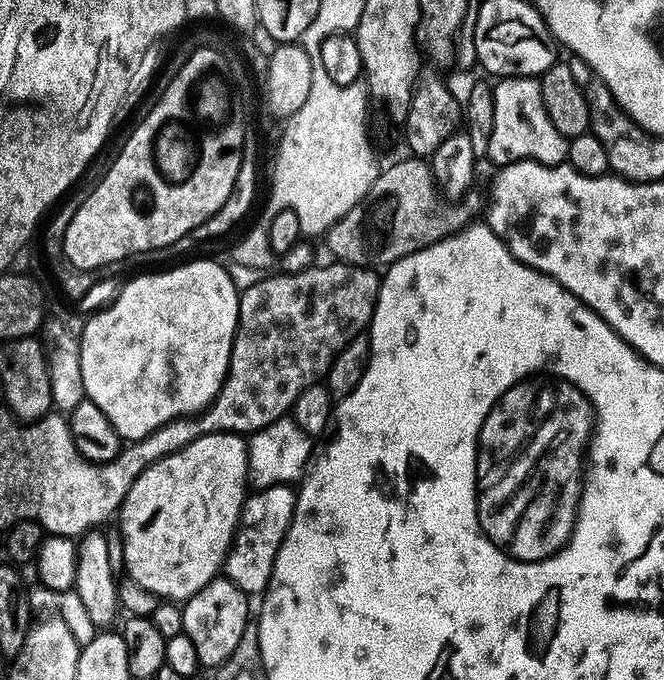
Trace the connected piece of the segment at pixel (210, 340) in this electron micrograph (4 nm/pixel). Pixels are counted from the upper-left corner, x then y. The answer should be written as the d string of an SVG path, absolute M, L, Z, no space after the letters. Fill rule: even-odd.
M192 260L189 264L180 264L177 268L172 268L169 272L152 272L149 276L138 276L142 274L136 274L131 277L132 281L121 290L116 296L116 301L113 302L109 308L104 308L101 312L96 312L88 321L84 324L84 329L78 332L78 339L80 341L80 357L82 358L82 386L84 387L85 397L98 408L105 415L105 418L112 423L113 430L120 437L121 441L131 442L133 440L141 440L146 438L154 430L158 430L166 422L171 420L177 420L180 416L190 416L193 415L211 405L212 401L215 400L218 393L220 393L220 388L224 384L224 376L228 373L228 363L230 362L230 354L232 353L232 339L236 337L236 323L238 322L238 314L240 313L240 292L234 286L234 282L230 278L227 267L222 263L215 264L212 260Z

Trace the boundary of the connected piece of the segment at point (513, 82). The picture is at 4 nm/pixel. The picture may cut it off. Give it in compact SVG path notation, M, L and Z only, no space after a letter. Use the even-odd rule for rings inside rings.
M503 77L493 85L494 98L494 126L487 144L487 159L493 161L495 167L501 168L514 161L534 160L544 165L563 164L568 157L569 139L560 134L550 122L548 111L545 108L544 95L541 86L535 77Z

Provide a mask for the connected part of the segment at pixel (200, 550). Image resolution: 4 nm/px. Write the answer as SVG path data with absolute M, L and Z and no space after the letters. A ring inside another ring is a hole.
M234 432L206 434L202 438L190 442L190 446L186 446L182 450L178 450L158 462L154 462L146 470L142 470L142 474L138 474L134 486L130 486L130 490L126 494L118 513L118 525L121 530L122 542L124 543L123 571L126 573L127 579L133 580L138 586L144 587L164 602L183 602L189 600L194 594L198 594L207 584L221 575L228 552L232 549L233 540L240 524L240 515L243 513L244 501L249 492L248 440L243 435Z

